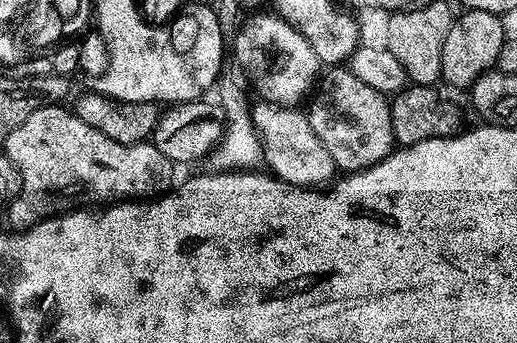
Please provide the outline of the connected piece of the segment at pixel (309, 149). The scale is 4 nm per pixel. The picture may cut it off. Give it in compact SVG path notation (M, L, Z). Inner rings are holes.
M257 102L257 105L252 106L252 124L261 142L261 156L263 164L264 160L266 164L264 167L277 179L286 180L291 186L324 185L330 179L328 176L335 172L333 160L319 138L315 138L315 130L311 130L306 113L297 111L301 110L266 102Z

